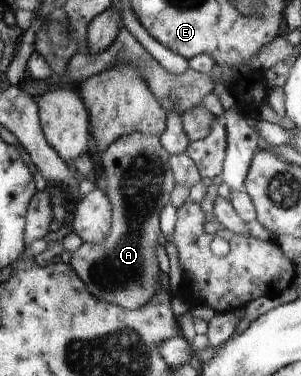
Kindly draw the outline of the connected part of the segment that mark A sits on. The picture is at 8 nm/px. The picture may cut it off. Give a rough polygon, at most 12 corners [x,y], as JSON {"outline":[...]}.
{"outline":[[160,137],[102,152],[110,233],[70,265],[135,310],[159,290],[153,244],[175,186]]}

